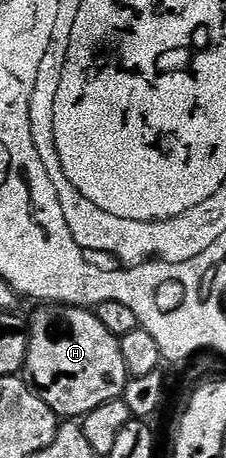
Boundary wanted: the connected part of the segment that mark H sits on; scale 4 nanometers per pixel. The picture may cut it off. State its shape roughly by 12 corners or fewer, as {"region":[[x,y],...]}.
{"region":[[42,308],[29,385],[62,420],[122,398],[118,338],[93,309]]}

